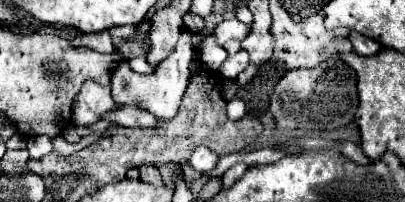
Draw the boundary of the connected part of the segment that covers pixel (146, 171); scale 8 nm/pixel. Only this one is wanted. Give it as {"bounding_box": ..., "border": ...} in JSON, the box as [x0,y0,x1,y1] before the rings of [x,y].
{"bounding_box":[140,165,164,185],"border":[[[142,165],[140,167],[140,179],[146,181],[146,183],[152,183],[152,185],[164,185],[158,169],[156,167],[150,167],[150,165]]]}

